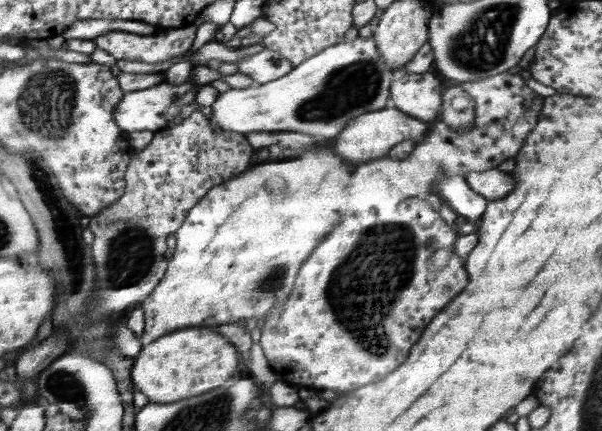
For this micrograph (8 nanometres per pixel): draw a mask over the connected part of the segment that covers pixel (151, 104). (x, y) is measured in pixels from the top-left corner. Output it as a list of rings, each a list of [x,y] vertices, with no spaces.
[[[165,80],[153,87],[127,93],[115,111],[117,126],[126,133],[146,130],[155,133],[164,128],[164,109],[190,90],[188,81],[177,87]]]

